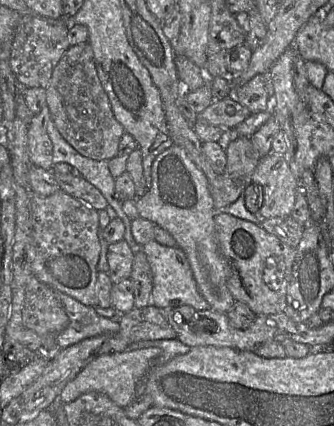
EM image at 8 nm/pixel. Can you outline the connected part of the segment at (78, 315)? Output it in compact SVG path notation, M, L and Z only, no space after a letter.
M56 292L69 318L68 327L56 338L57 349L76 344L83 339L118 332L118 317L105 318L96 313L95 307L85 306L74 298Z

